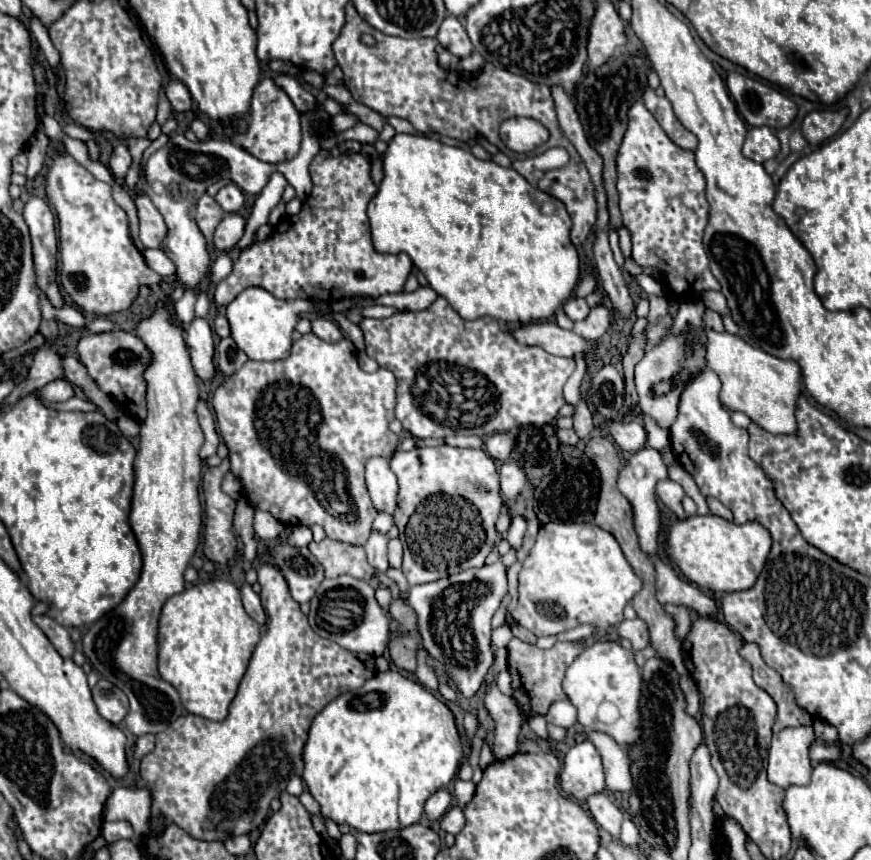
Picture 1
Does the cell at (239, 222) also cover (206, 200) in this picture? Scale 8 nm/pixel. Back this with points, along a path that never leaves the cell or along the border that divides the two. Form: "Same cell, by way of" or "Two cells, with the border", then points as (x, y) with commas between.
Two cells, with the border (215, 250), (213, 243), (214, 234), (217, 225), (219, 224), (219, 221), (225, 216), (226, 212)

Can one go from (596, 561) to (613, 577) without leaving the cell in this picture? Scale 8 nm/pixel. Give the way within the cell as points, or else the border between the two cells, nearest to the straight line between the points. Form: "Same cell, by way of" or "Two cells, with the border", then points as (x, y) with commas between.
Same cell, by way of (601, 573)

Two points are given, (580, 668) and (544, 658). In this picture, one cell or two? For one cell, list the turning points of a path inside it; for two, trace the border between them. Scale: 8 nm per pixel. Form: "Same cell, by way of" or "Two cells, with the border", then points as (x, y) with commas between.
Two cells, with the border (568, 700), (568, 695), (563, 689), (562, 682), (569, 665), (586, 649), (587, 643)

